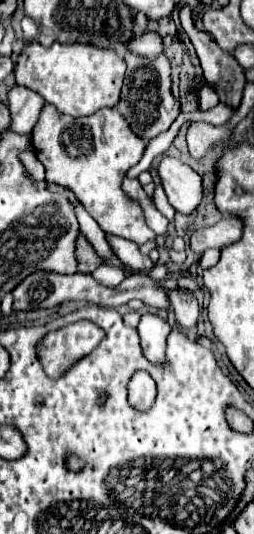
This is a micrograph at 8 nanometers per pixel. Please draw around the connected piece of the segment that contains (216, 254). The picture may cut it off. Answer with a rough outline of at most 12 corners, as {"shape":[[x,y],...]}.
{"shape":[[206,249],[200,257],[200,267],[210,269],[218,263],[220,251]]}

